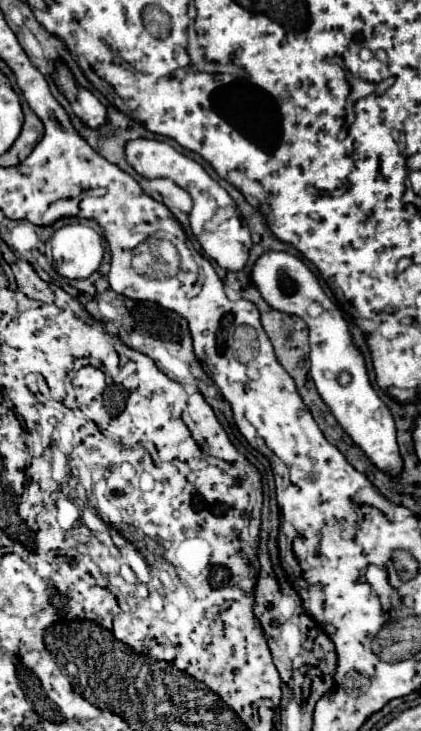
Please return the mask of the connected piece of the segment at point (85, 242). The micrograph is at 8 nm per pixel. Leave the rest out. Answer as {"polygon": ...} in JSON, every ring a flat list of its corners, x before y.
{"polygon":[[68,224,54,232,50,238,52,264,60,276,66,278,88,278,98,270,104,244,102,236,82,224]]}

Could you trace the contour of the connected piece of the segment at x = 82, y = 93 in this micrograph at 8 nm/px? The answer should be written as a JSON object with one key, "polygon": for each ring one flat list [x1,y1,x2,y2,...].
{"polygon":[[84,88,78,90,78,94,72,102,72,110,80,120,82,120,84,112,86,112,86,118,88,118,88,114,100,114,100,108,102,108,102,104,98,102,98,98,92,92,84,90]]}

